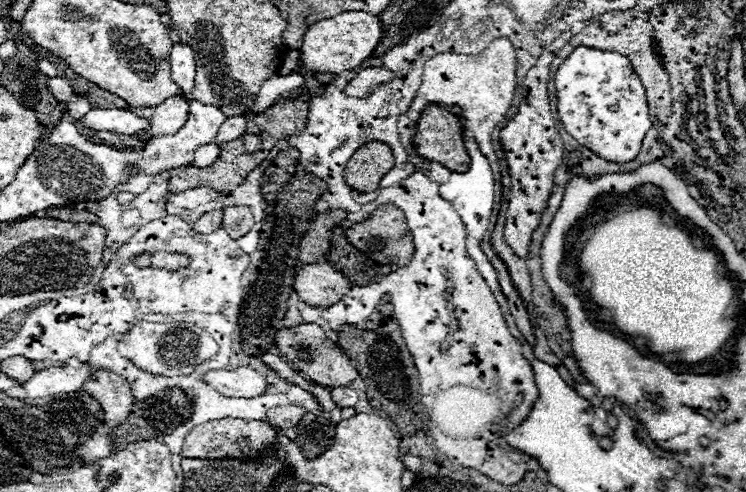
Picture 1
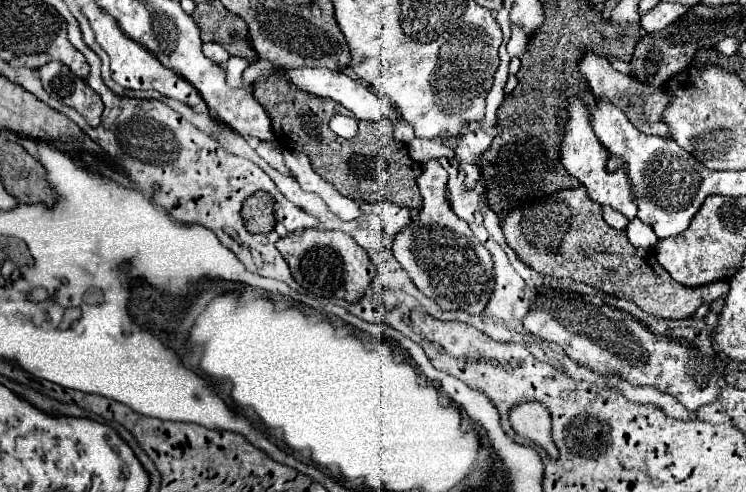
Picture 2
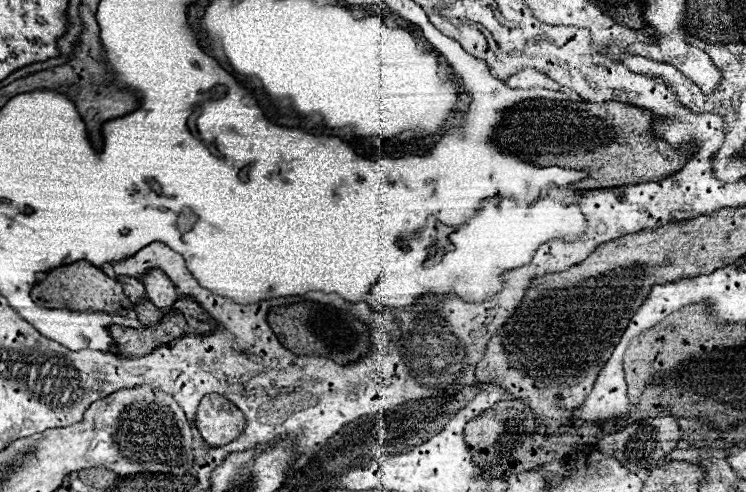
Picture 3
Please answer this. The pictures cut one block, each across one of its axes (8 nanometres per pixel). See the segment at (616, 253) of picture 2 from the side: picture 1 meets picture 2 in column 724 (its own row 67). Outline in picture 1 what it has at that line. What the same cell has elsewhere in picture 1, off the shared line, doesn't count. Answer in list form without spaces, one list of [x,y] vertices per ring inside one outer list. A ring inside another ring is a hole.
[[[290,50],[284,60],[282,60],[282,66],[280,66],[280,76],[286,76],[286,74],[292,74],[298,66],[298,60],[300,60],[300,52],[298,50]]]

